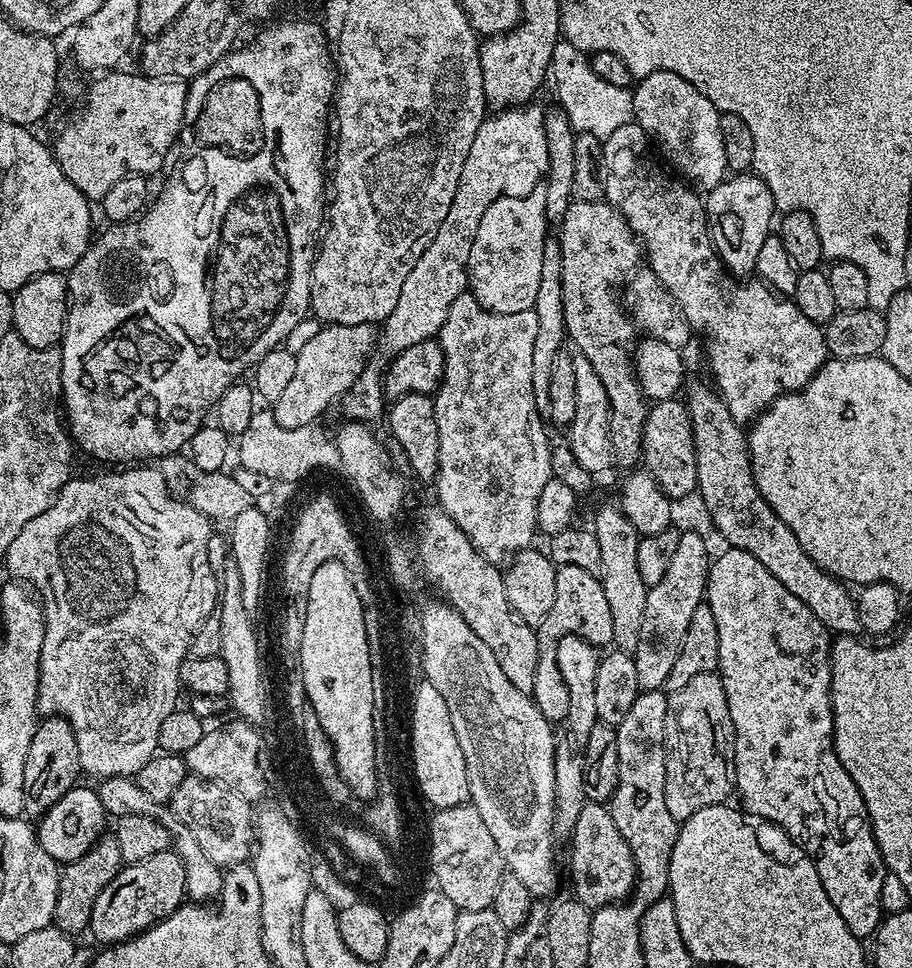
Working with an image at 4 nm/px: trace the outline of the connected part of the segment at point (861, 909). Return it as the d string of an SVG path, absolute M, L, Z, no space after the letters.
M728 548L724 550L724 553L720 557L711 561L708 569L708 587L706 589L706 603L710 606L710 610L714 610L714 622L718 622L718 654L720 655L720 666L718 669L718 675L722 686L726 690L726 702L730 706L730 718L734 722L734 734L736 735L736 792L738 793L738 800L742 805L743 811L747 813L749 817L761 816L764 820L769 820L772 824L777 824L794 843L800 848L805 848L807 859L811 860L815 864L818 870L818 878L822 878L822 886L826 890L826 894L830 898L830 902L834 902L834 910L838 910L838 914L842 914L842 922L846 922L846 926L856 935L857 938L865 938L864 936L871 937L875 933L876 929L879 928L882 919L882 909L880 906L880 899L882 898L882 882L886 875L886 869L884 867L884 859L882 854L878 850L876 845L876 839L872 833L872 825L868 823L868 811L864 805L864 799L862 794L858 790L858 786L854 782L854 778L850 778L848 771L842 766L842 762L838 758L836 753L836 747L832 744L832 657L830 655L830 635L824 629L824 624L819 619L821 618L817 613L811 612L811 610L805 606L798 598L794 598L794 594L790 594L790 590L786 590L786 586L782 586L782 582L778 582L778 578L774 578L774 574L770 574L770 570L766 570L766 566L762 566L762 562L758 562L758 558L754 558L754 554L746 554L746 550L738 550L737 548Z

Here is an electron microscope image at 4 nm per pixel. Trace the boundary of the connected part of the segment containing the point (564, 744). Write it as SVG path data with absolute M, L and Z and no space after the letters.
M564 635L558 642L557 663L562 680L566 683L570 699L570 710L562 722L556 742L556 762L554 764L554 782L556 786L556 818L557 825L575 824L582 806L586 803L584 790L584 762L587 750L587 739L597 721L595 709L594 679L597 677L599 655L597 647L582 640L578 635Z

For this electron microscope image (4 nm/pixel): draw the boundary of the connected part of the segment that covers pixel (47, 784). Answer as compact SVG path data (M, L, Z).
M48 716L41 719L26 750L24 812L29 817L33 816L32 818L46 815L71 788L77 787L79 780L76 779L79 776L82 776L82 769L76 731L64 716Z

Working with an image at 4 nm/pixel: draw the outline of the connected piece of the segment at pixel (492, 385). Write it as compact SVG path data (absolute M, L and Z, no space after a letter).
M465 290L448 309L448 317L438 335L439 346L444 351L444 379L434 394L440 442L440 467L434 477L436 496L445 514L468 535L474 547L497 566L503 565L510 554L533 547L532 539L538 536L536 500L546 482L553 479L551 454L554 444L548 441L548 432L544 429L546 420L540 416L535 402L534 340L537 331L538 316L533 309L497 316L495 312L483 311L471 291Z

